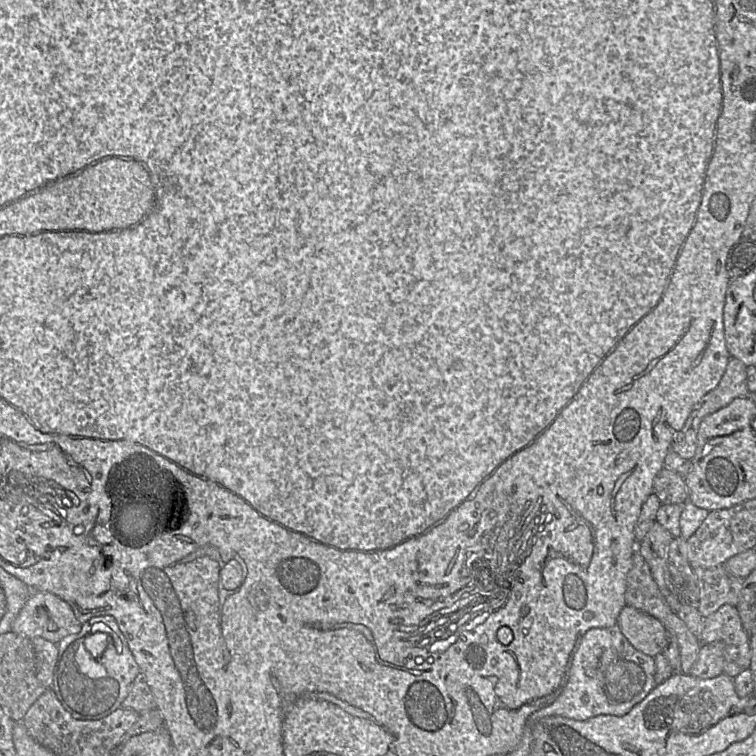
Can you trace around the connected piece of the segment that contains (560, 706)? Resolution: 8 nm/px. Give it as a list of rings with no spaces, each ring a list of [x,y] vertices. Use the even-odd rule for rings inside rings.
[[[617,623],[608,628],[590,629],[583,636],[581,644],[574,654],[570,673],[561,694],[550,705],[532,713],[525,725],[533,727],[537,721],[548,716],[561,716],[578,721],[585,721],[598,715],[624,716],[656,686],[654,675],[654,658],[636,650],[622,634]]]

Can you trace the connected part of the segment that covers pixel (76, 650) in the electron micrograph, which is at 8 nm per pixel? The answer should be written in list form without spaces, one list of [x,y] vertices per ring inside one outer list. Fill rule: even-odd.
[[[95,616],[83,623],[76,634],[71,634],[57,643],[58,658],[54,668],[52,690],[63,707],[75,719],[98,720],[121,707],[130,692],[140,668],[128,647],[127,641],[112,616]]]

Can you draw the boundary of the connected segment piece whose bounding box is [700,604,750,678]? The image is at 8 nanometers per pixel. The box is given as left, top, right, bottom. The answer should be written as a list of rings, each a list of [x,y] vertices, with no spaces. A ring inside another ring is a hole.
[[[724,604],[703,619],[702,644],[724,643],[723,673],[735,678],[750,667],[749,635],[745,631],[736,606]]]

